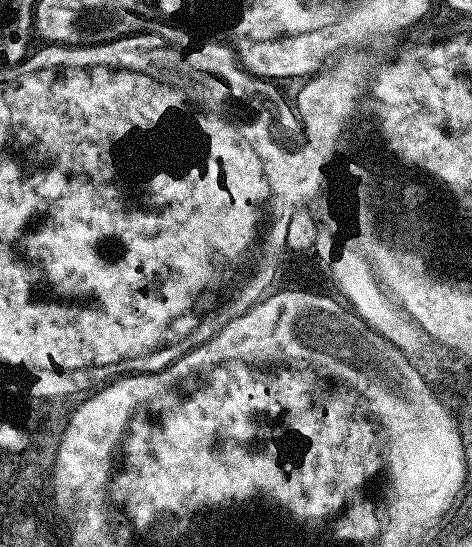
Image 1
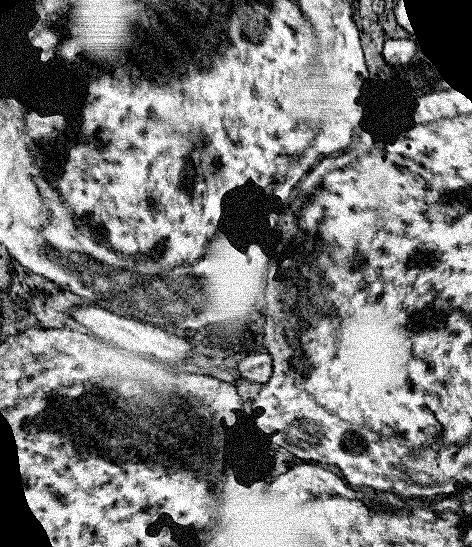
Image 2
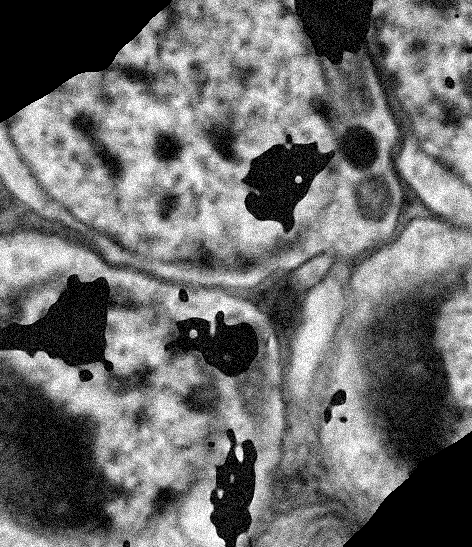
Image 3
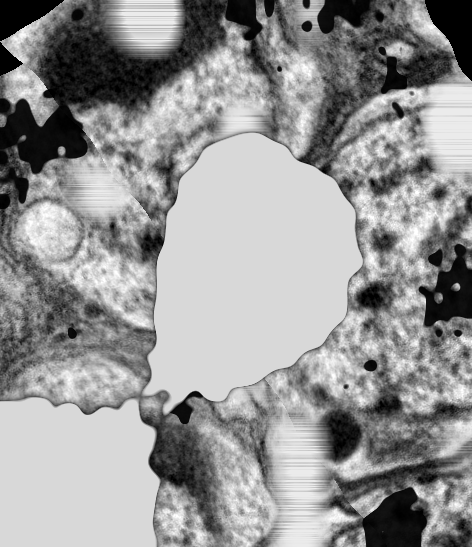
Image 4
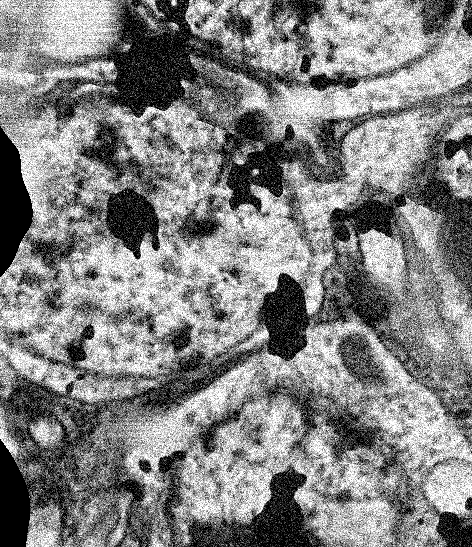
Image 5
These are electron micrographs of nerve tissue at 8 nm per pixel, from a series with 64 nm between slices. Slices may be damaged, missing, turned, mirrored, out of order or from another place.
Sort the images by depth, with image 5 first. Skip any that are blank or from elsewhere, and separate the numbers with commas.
5, 4, 3, 1, 2

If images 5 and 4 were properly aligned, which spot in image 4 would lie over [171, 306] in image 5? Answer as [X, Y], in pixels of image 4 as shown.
[367, 210]

